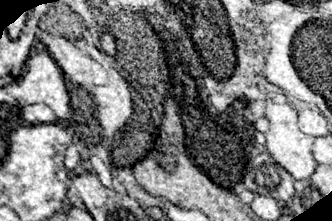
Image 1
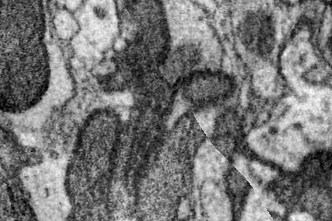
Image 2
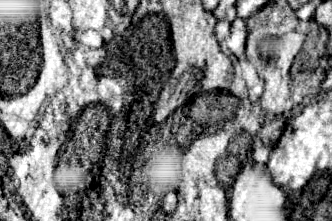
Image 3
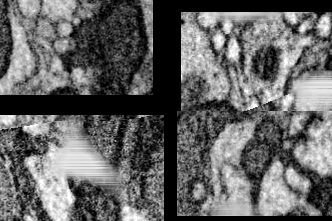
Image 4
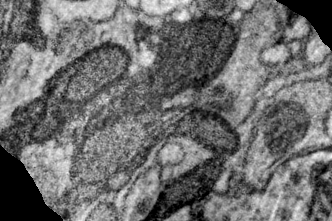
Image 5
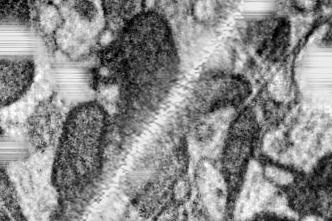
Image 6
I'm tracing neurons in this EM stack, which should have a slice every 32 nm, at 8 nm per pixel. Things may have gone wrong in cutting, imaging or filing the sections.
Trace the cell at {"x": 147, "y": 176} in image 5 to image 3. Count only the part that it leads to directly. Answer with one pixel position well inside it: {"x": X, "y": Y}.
{"x": 214, "y": 207}

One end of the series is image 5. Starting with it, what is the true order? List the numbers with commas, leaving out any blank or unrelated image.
5, 6, 2, 1, 4, 3

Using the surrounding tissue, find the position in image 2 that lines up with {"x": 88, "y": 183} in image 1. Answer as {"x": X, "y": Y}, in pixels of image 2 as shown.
{"x": 263, "y": 88}

